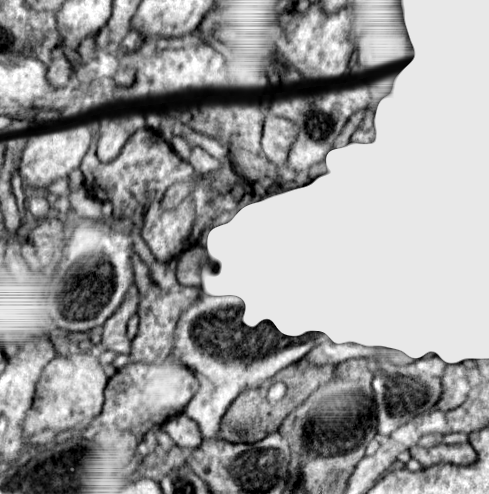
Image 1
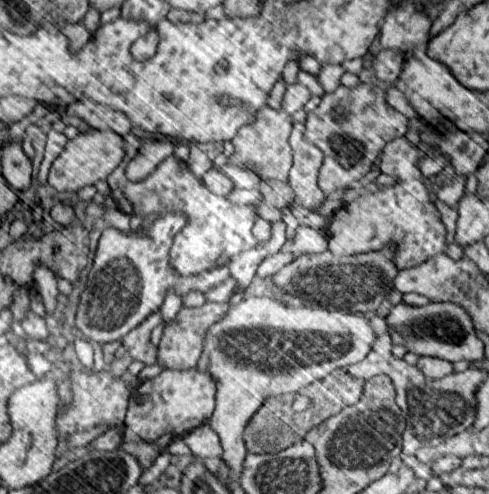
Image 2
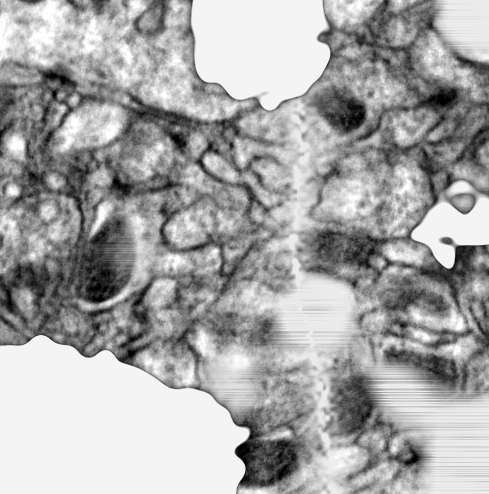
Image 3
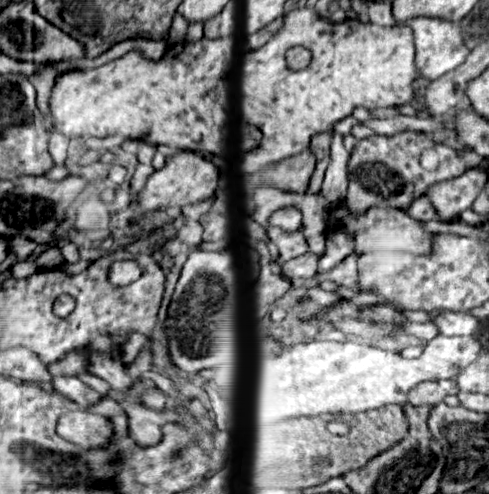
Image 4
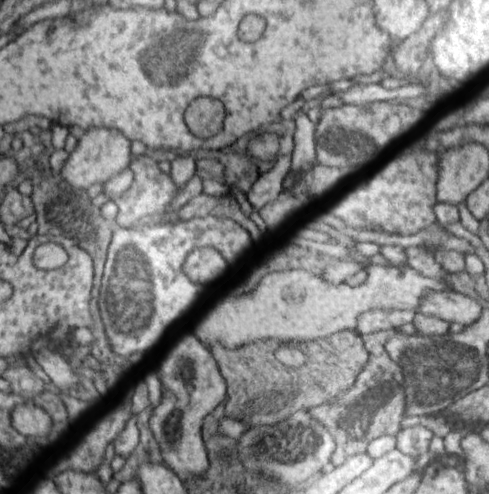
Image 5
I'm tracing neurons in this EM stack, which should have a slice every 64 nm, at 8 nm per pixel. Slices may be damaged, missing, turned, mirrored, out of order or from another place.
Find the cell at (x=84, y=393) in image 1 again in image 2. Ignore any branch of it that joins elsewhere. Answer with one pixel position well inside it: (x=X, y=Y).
(x=99, y=398)

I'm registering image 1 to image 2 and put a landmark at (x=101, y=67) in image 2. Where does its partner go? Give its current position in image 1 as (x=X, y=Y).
(x=80, y=93)

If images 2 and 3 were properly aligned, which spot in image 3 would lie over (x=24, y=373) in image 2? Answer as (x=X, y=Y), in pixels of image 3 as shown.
(x=7, y=338)

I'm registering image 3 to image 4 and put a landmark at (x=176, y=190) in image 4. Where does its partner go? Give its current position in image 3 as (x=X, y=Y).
(x=90, y=130)

